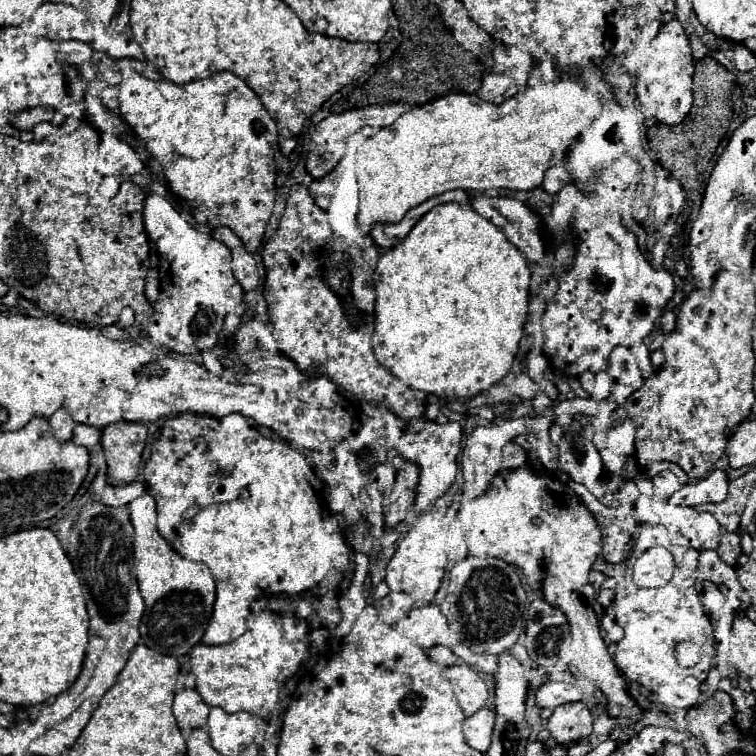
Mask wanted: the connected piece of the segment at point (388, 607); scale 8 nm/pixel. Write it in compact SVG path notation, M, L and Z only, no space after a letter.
M391 591L387 597L381 599L381 619L385 623L397 623L411 607L413 607L413 595L409 591Z

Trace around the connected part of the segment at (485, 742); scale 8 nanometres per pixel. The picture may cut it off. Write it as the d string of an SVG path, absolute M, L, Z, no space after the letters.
M487 707L479 709L475 715L465 719L465 739L467 743L479 751L485 753L489 749L489 737L491 737L491 729L493 729L493 721L495 721L495 713Z

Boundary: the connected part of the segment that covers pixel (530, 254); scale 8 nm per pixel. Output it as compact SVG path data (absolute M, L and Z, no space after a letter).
M477 193L469 199L469 207L473 207L473 211L477 211L483 219L489 219L493 225L503 229L507 239L529 261L545 261L545 255L541 253L541 241L535 231L537 217L523 202L489 193Z

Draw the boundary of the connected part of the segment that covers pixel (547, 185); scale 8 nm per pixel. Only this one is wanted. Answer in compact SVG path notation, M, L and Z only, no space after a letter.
M553 165L547 175L545 175L545 181L543 181L543 189L547 193L557 193L563 185L569 183L569 173L563 169L563 165Z

